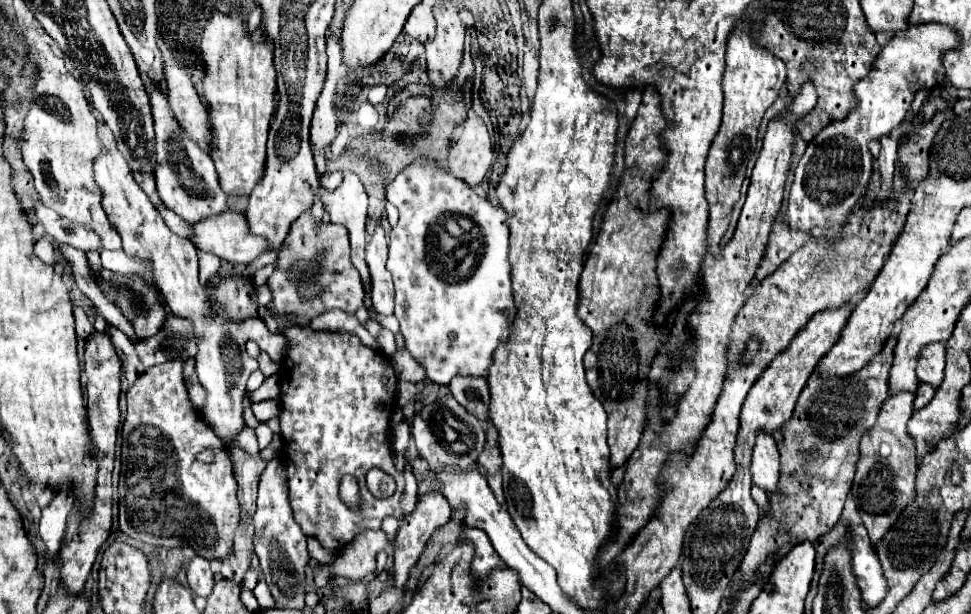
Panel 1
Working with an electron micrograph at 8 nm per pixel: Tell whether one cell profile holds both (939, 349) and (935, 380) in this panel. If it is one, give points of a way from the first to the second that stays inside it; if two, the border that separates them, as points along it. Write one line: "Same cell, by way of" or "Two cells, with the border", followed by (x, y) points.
Same cell, by way of (937, 365)

